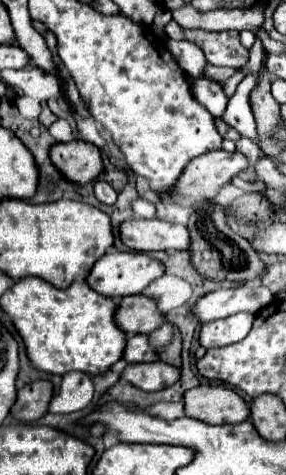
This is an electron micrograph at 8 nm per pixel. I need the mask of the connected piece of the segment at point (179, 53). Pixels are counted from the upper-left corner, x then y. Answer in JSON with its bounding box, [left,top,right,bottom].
[167,41,205,79]

